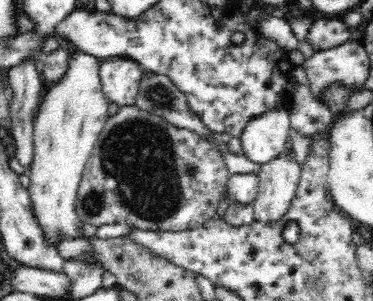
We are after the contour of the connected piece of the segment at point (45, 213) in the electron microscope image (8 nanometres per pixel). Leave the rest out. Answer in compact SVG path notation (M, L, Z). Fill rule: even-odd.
M82 52L72 54L64 77L45 89L34 120L34 153L27 171L30 177L30 186L27 190L32 202L34 218L41 227L45 241L53 249L58 249L58 244L64 239L82 239L85 235L83 229L85 224L76 213L79 185L87 167L88 158L92 155L100 132L109 118L107 110L109 99L101 90L99 65L100 60L97 57Z

